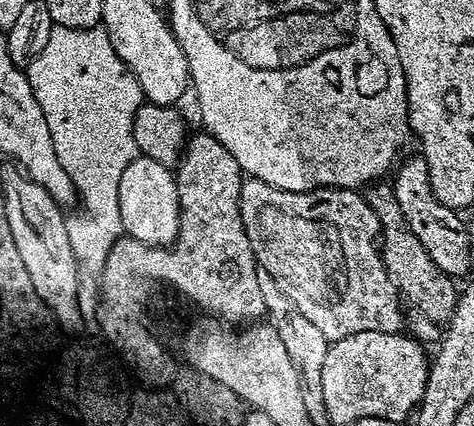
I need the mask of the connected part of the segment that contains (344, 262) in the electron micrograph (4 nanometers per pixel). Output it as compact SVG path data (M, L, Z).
M247 178L241 186L239 205L245 234L249 234L260 269L279 281L292 305L311 319L328 342L365 330L404 331L405 304L383 265L379 219L373 214L366 195L353 188L314 188L308 192L294 192Z

